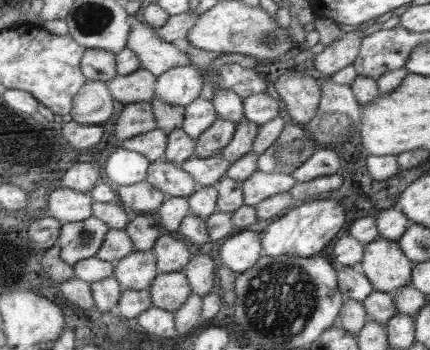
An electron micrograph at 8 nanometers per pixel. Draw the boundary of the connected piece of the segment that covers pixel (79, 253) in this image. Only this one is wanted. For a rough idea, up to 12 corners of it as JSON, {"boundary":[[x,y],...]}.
{"boundary":[[93,215],[61,223],[56,246],[73,267],[99,251],[108,229]]}

